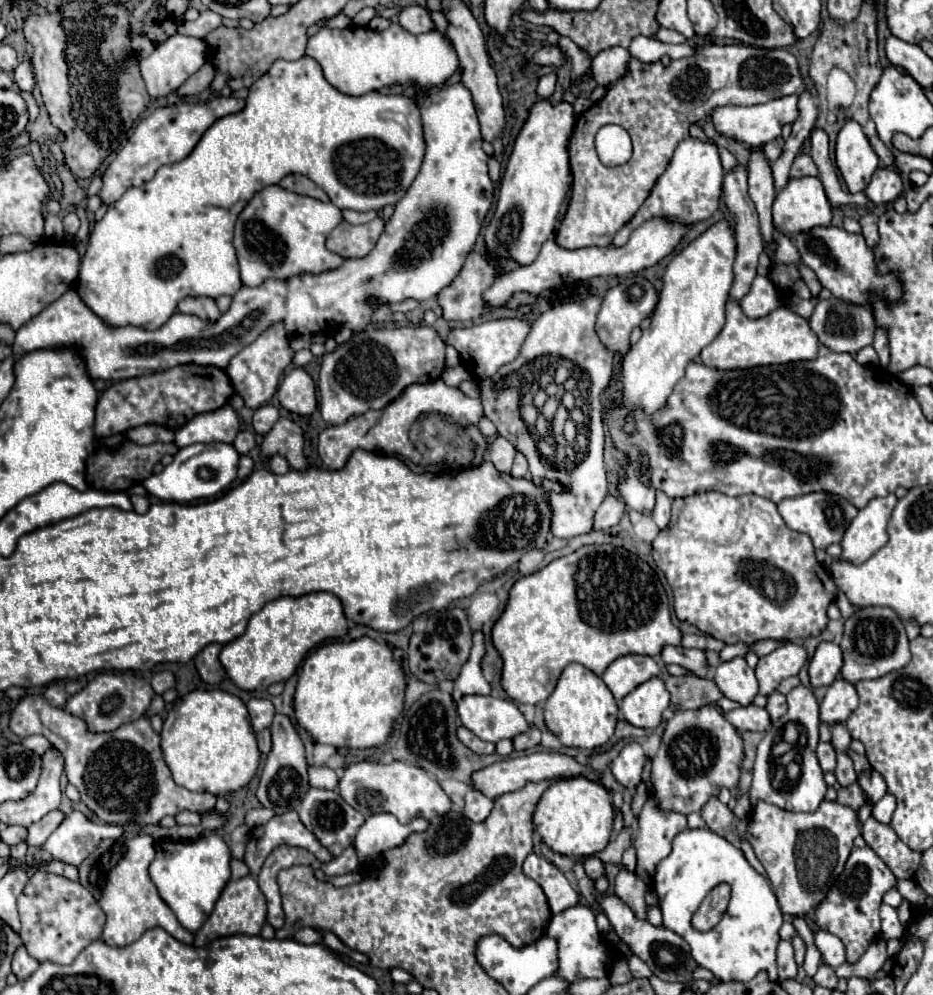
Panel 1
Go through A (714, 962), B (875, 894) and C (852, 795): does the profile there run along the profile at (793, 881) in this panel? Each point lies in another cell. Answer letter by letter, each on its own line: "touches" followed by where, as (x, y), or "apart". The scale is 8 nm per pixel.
A: touches (775, 896)
B: touches (833, 881)
C: touches (846, 804)

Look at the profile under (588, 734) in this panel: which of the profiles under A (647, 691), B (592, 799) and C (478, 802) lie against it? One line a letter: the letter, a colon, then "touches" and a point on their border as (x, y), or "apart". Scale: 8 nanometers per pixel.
A: touches (618, 710)
B: apart
C: apart

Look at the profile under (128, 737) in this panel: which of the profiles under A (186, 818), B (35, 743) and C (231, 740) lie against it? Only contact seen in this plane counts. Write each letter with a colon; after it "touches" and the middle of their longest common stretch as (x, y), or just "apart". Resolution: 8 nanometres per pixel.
A: touches (187, 810)
B: touches (39, 734)
C: touches (173, 777)

